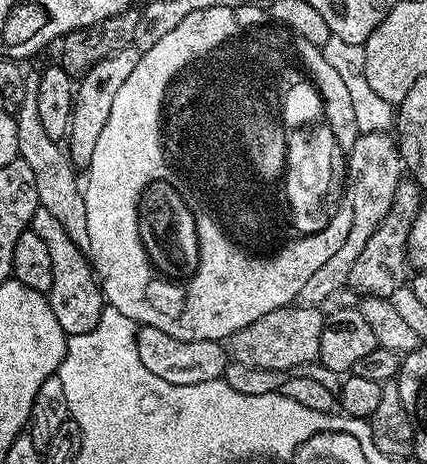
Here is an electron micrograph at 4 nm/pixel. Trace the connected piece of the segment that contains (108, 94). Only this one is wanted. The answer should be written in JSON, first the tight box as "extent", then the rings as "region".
{"extent":[68,46,142,168],"region":[[[125,46],[120,48],[120,52],[112,52],[112,56],[100,60],[100,64],[88,68],[88,72],[77,79],[74,111],[70,116],[68,133],[68,155],[73,167],[85,168],[90,165],[96,144],[102,142],[104,124],[108,124],[108,112],[112,112],[112,100],[116,100],[116,92],[120,92],[124,80],[128,80],[128,75],[136,69],[136,64],[140,64],[141,55],[142,52],[134,46]]]}

